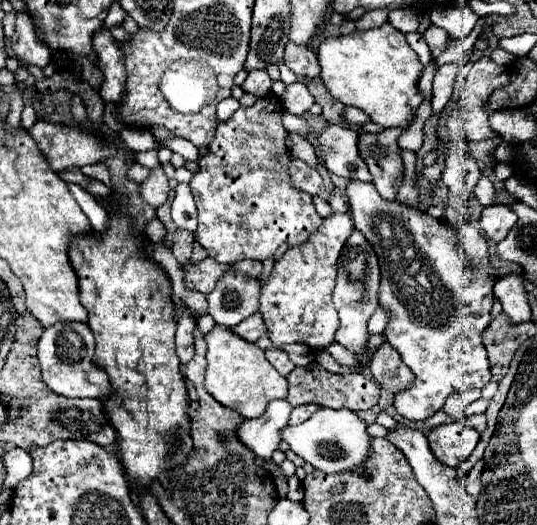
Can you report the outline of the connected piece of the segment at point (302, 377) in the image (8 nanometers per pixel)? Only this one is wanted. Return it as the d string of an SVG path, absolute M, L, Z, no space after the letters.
M313 362L307 368L295 368L289 376L289 394L287 400L291 406L301 406L301 404L321 404L329 408L349 408L349 410L367 410L373 408L379 402L379 386L365 374L355 372L355 374L333 374L325 370L321 364Z

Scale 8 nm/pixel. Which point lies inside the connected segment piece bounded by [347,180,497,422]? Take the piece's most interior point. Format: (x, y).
(439, 308)

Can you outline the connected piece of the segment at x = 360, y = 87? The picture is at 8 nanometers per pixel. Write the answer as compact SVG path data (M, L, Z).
M389 22L371 30L355 30L347 36L323 38L317 60L321 66L321 80L331 96L345 106L365 110L371 120L383 128L401 126L405 130L411 112L417 110L423 100L417 86L423 66L407 44L405 34L395 30Z

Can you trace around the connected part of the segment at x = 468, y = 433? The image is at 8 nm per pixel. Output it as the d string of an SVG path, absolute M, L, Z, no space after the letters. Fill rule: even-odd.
M445 422L433 428L427 436L431 452L441 460L445 466L457 468L477 446L479 432L461 422Z

